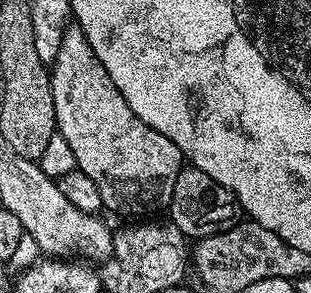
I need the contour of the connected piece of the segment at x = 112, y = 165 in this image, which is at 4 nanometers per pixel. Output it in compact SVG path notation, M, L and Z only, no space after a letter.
M68 25L65 29L55 62L50 64L49 74L57 133L65 137L69 149L73 149L76 168L83 171L85 177L90 177L93 185L97 185L104 208L108 212L116 211L119 215L147 215L162 207L163 210L170 208L173 185L177 185L177 173L185 166L181 149L177 149L169 137L145 125L145 121L141 121L141 117L129 109L125 97L121 97L109 73L105 73L105 65L97 61L97 53L93 53L85 33L78 25Z

